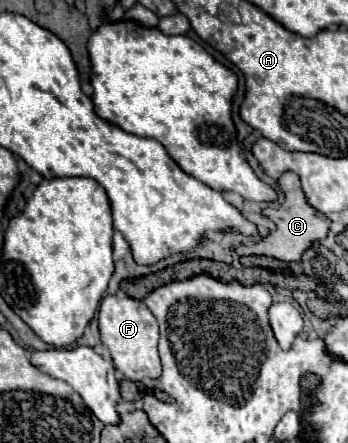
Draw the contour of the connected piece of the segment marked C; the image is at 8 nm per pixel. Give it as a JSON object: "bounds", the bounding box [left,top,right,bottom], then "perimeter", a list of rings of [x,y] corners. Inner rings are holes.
{"bounds":[237,172,331,262],"perimeter":[[[285,172],[279,178],[279,186],[285,192],[285,204],[281,204],[277,210],[265,210],[265,214],[277,224],[277,230],[271,232],[265,240],[261,240],[253,246],[239,246],[237,248],[239,256],[271,256],[271,258],[277,258],[277,260],[283,260],[283,262],[297,262],[297,260],[301,260],[303,252],[315,240],[321,240],[321,238],[327,236],[331,220],[325,214],[317,212],[313,206],[309,206],[307,198],[301,190],[299,176],[295,172]]]}

